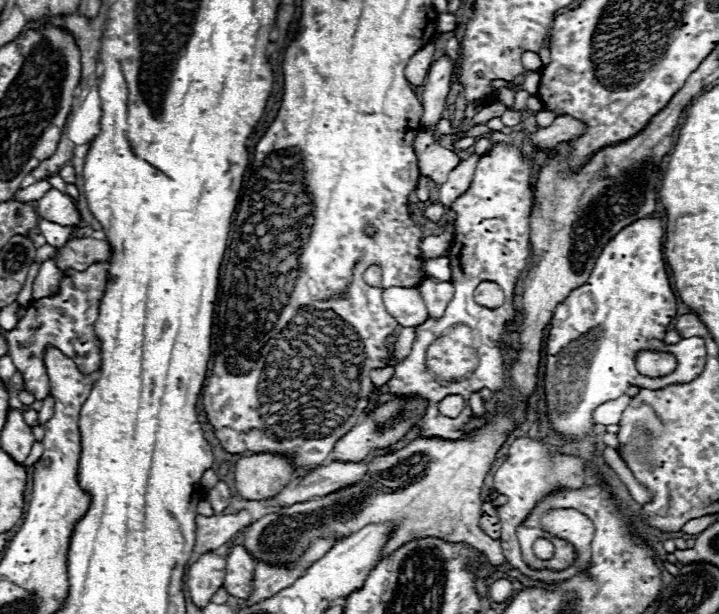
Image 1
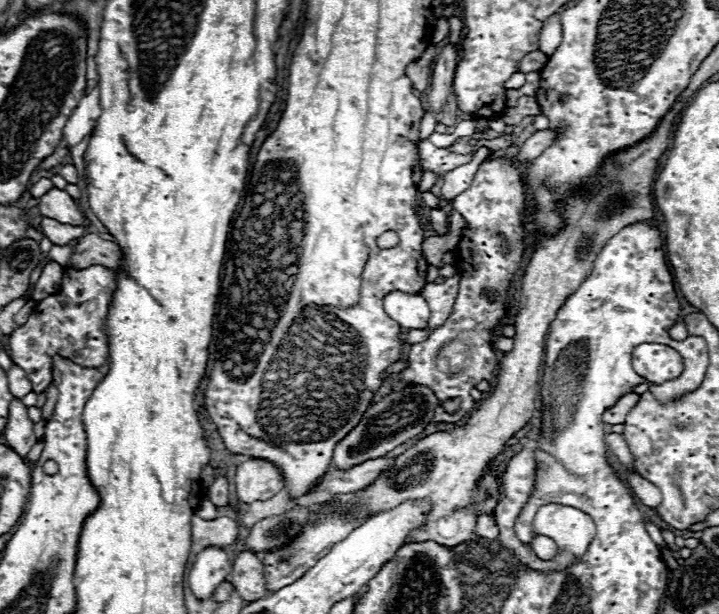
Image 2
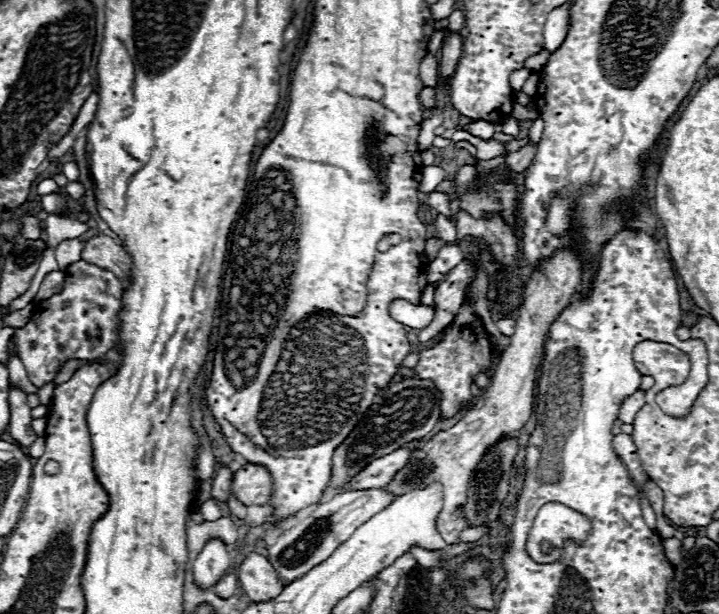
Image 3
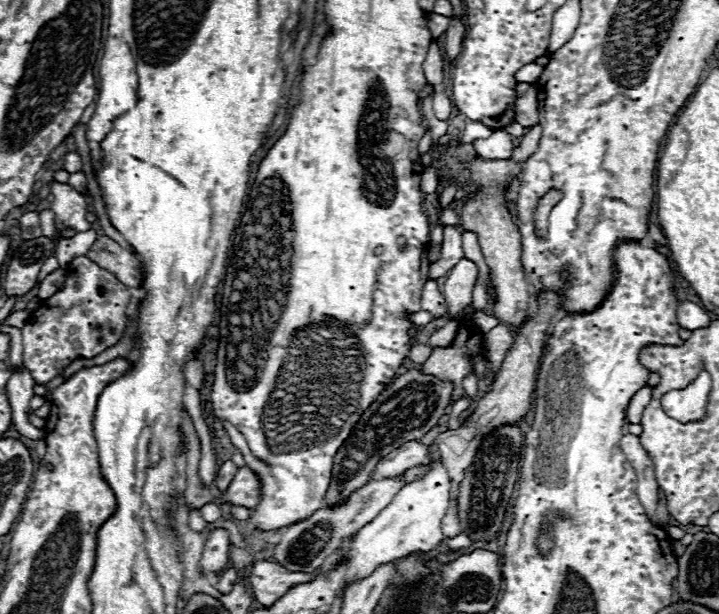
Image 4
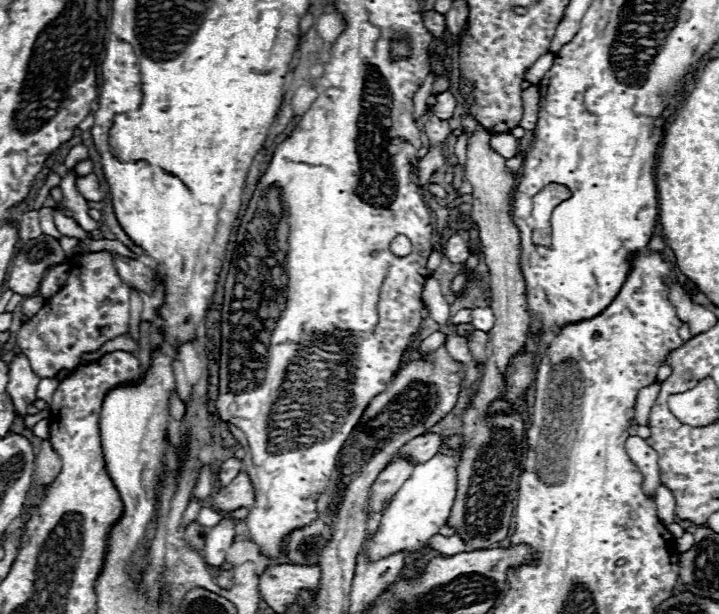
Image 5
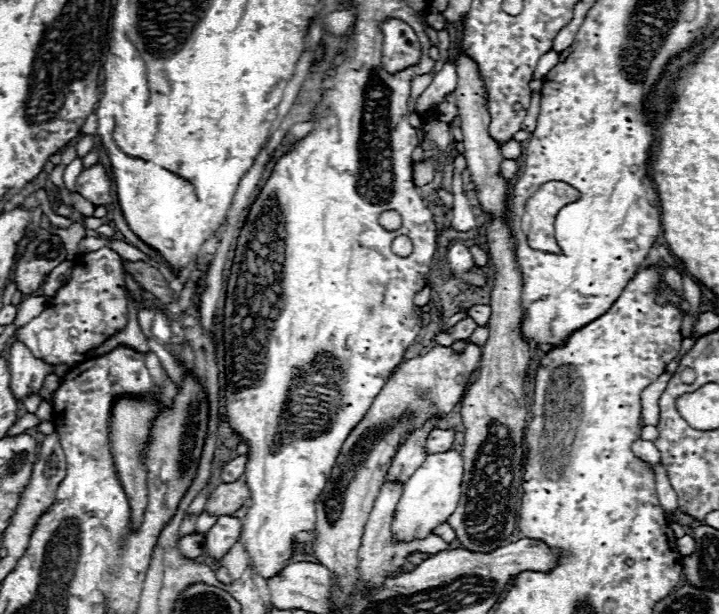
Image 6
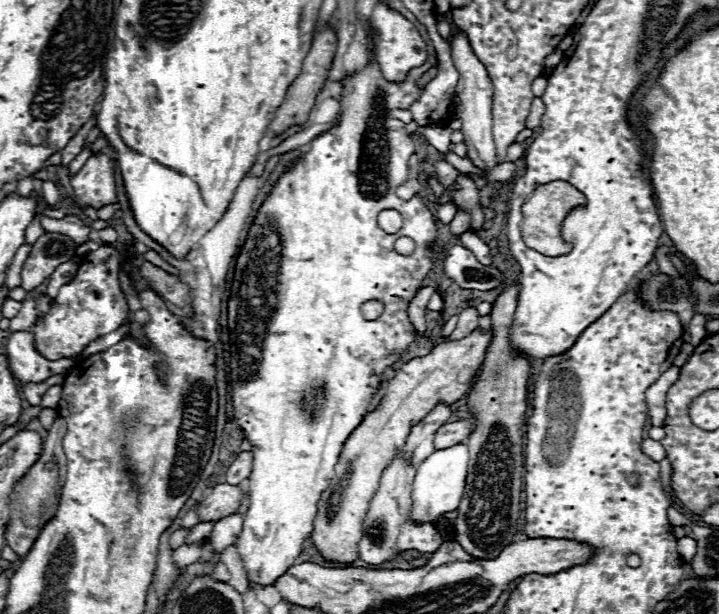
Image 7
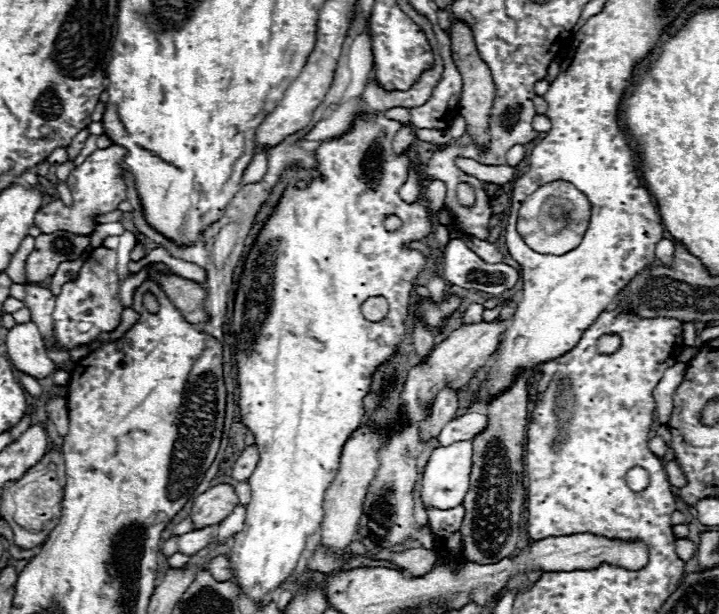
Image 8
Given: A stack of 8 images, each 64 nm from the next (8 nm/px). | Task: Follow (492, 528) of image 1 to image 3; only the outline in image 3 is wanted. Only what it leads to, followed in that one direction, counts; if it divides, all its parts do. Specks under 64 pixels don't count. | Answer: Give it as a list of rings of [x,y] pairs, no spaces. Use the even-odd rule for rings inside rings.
[[[480,525],[473,528],[469,527],[460,534],[458,543],[474,542],[479,540],[484,535],[493,535],[494,533],[490,533],[492,529],[494,529],[493,526],[486,525]]]

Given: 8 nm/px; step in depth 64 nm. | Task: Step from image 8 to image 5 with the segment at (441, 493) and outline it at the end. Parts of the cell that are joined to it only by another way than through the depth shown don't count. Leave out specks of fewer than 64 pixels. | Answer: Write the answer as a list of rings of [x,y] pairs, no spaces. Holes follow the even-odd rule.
[[[436,454],[424,464],[418,464],[412,472],[412,476],[404,482],[404,486],[398,490],[390,506],[386,508],[382,516],[382,526],[376,538],[370,542],[368,552],[372,560],[378,560],[382,556],[394,554],[394,552],[414,552],[422,550],[424,544],[440,532],[440,528],[446,524],[452,504],[456,500],[458,490],[458,476],[456,476],[456,460],[454,456]]]

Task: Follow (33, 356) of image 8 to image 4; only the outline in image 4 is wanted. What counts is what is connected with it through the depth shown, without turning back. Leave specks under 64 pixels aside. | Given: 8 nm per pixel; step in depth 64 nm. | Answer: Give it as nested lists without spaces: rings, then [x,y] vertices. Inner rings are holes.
[[[28,368],[22,370],[12,370],[12,376],[8,380],[8,400],[12,406],[12,424],[16,426],[16,430],[24,436],[24,438],[32,438],[32,440],[40,440],[44,438],[44,432],[34,428],[28,420],[30,416],[30,400],[34,398],[34,378],[28,372]]]

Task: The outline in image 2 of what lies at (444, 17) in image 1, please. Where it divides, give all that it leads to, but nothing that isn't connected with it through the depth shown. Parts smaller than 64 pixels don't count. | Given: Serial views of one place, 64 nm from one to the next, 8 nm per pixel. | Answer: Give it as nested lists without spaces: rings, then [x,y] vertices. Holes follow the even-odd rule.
[[[440,18],[440,20],[436,22],[436,26],[434,26],[434,34],[432,34],[432,40],[430,40],[430,42],[436,46],[438,42],[442,42],[442,40],[448,36],[448,30],[450,30],[450,28],[448,28],[448,20],[446,20],[446,18]]]

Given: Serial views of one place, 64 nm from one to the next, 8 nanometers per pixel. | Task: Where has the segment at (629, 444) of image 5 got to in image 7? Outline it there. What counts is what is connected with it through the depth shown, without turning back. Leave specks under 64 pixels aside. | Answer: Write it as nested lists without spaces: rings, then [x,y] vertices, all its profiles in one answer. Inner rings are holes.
[[[649,438],[642,441],[641,450],[644,450],[656,462],[660,462],[660,460],[666,458],[665,449],[660,446],[660,442],[654,442],[654,440]]]

